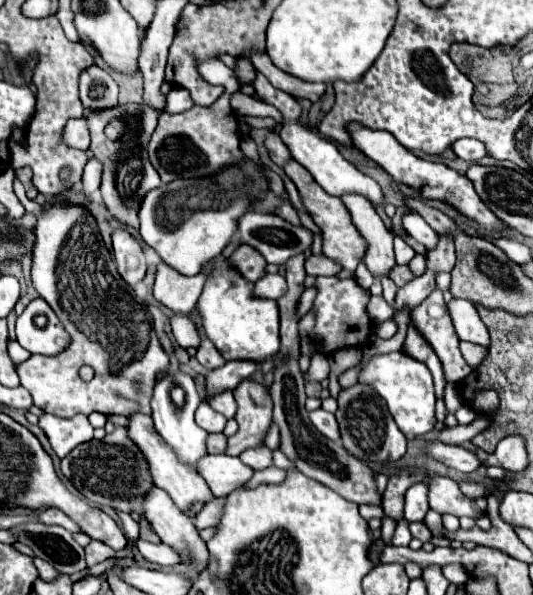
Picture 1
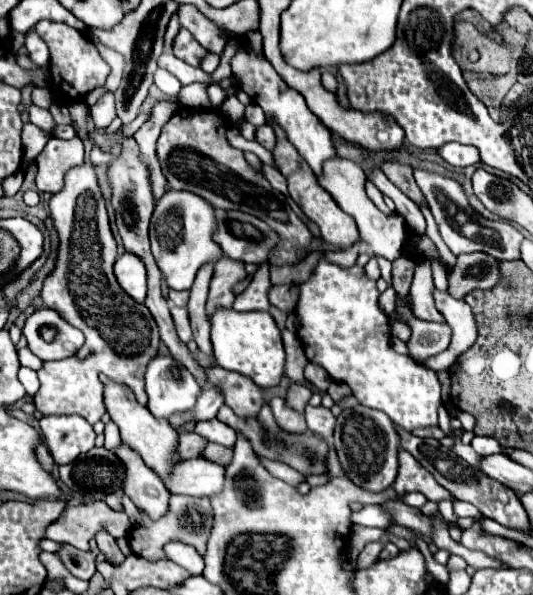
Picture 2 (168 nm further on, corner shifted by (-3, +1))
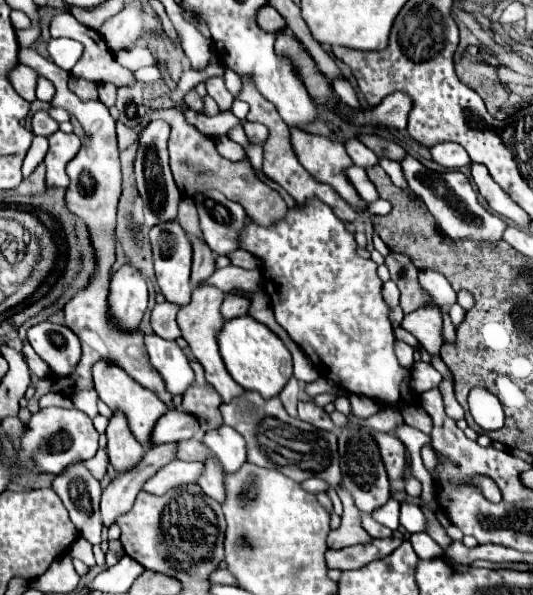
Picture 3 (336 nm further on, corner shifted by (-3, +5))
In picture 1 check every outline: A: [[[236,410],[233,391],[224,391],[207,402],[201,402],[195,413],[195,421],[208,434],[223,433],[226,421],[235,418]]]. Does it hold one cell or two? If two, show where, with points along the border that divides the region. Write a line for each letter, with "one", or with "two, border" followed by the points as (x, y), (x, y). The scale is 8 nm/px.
A: two, border (207, 402), (217, 412), (226, 420)

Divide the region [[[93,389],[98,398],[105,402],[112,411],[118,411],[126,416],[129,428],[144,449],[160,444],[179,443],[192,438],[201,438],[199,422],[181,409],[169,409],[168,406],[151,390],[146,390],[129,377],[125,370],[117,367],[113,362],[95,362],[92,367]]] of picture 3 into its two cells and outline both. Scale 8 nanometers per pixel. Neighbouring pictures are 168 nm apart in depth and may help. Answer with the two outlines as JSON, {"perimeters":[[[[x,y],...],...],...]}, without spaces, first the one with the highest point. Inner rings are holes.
{"perimeters":[[[[95,362],[92,367],[92,383],[98,398],[105,402],[112,411],[118,411],[126,416],[134,437],[144,446],[144,449],[150,448],[152,430],[157,420],[168,412],[168,406],[154,392],[143,388],[139,382],[134,381],[134,378],[129,377],[125,370],[117,367],[113,362]]],[[[169,409],[157,420],[152,430],[151,446],[179,443],[192,438],[201,438],[199,422],[181,409]]]]}

